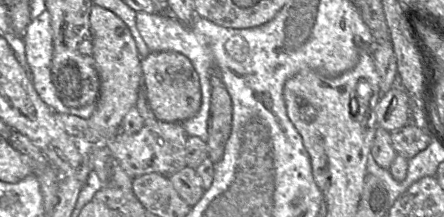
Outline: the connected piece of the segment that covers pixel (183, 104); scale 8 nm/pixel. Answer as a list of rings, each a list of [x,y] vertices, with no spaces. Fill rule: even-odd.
[[[173,51],[150,52],[141,59],[141,67],[147,103],[156,120],[183,123],[199,111],[201,106],[199,77],[186,56]]]

